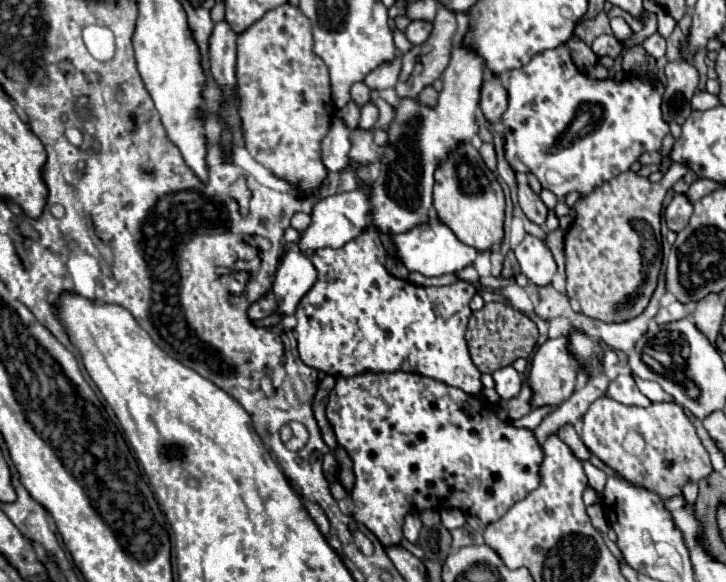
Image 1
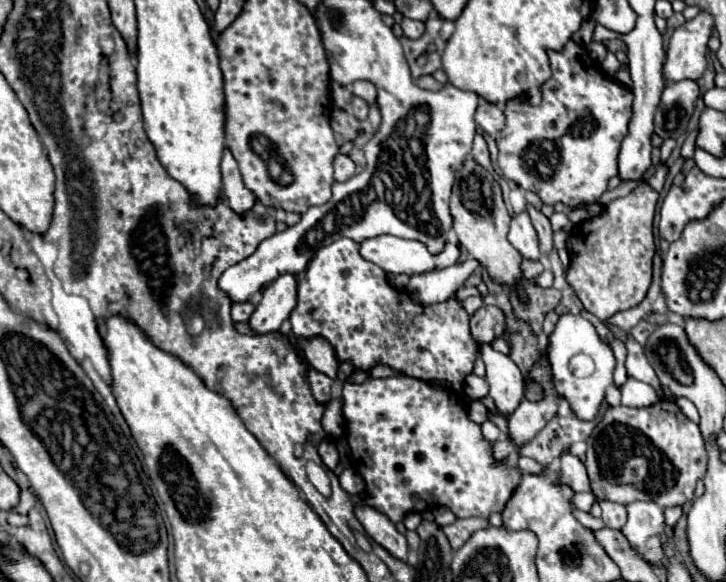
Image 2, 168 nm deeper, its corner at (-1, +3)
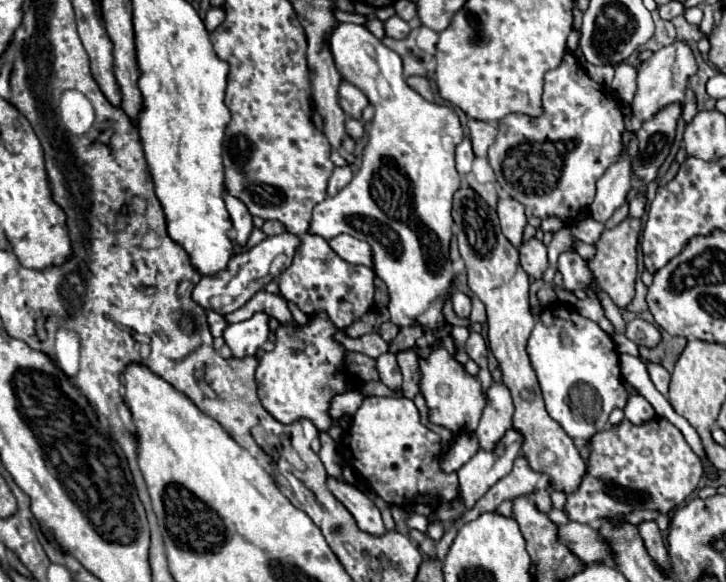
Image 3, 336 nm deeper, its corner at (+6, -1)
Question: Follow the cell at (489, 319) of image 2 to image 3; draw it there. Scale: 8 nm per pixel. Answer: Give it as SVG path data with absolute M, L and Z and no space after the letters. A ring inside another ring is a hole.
M473 297L473 311L471 311L471 315L469 315L469 321L471 321L471 323L481 323L481 325L487 323L485 307L483 307L483 303L481 303L477 297Z

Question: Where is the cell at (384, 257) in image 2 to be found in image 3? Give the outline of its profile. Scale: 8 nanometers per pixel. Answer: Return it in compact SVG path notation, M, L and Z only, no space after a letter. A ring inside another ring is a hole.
M337 235L335 239L329 239L329 245L341 259L373 269L373 249L369 243L349 235Z

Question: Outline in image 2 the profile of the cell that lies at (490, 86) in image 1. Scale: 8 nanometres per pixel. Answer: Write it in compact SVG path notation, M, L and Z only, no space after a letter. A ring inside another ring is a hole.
M486 101L478 103L476 115L474 115L476 123L488 133L488 135L496 135L502 127L504 127L504 113L498 105L488 105Z

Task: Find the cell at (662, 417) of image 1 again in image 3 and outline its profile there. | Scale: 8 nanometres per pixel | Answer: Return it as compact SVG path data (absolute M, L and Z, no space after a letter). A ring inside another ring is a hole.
M653 417L653 421L647 421L645 425L633 425L625 419L617 425L607 425L605 429L601 429L601 433L595 433L591 437L589 459L585 463L585 477L581 479L581 485L567 495L565 505L565 511L571 517L571 521L577 523L595 523L611 519L615 515L627 515L639 509L647 509L659 513L655 521L659 529L664 531L670 524L669 513L687 501L687 497L697 489L703 477L699 457L693 453L693 449L689 449L681 431L663 417Z

